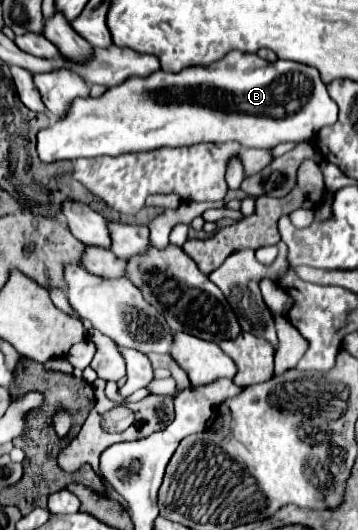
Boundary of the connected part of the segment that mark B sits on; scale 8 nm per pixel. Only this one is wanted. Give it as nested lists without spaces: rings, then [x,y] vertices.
[[[228,52],[228,56],[224,56],[222,60],[208,64],[208,66],[190,66],[184,68],[182,72],[154,72],[148,78],[128,78],[126,82],[122,82],[120,86],[108,88],[102,96],[98,98],[76,98],[70,106],[68,116],[64,116],[62,120],[52,122],[50,128],[38,132],[38,156],[42,162],[56,162],[56,160],[76,160],[76,158],[94,158],[94,156],[118,156],[124,152],[146,152],[146,150],[154,150],[160,146],[192,146],[198,142],[238,142],[244,148],[274,148],[282,142],[310,142],[318,136],[318,132],[324,126],[334,124],[338,118],[338,106],[336,102],[328,96],[324,82],[320,80],[320,74],[316,68],[308,66],[308,64],[300,64],[300,62],[288,62],[288,60],[276,60],[276,62],[268,62],[262,60],[256,54],[246,54],[246,52]]]

